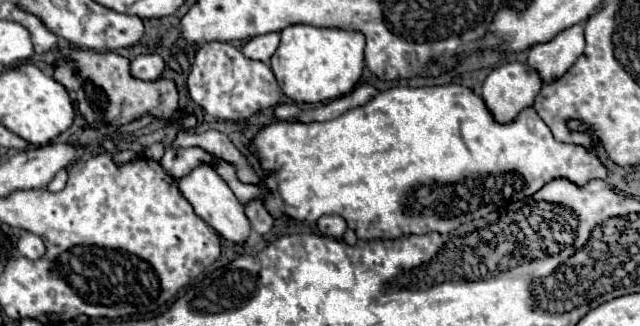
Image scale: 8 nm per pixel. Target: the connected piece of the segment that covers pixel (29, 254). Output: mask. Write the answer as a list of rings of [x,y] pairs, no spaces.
[[[23,231],[21,237],[19,237],[19,243],[17,243],[17,249],[21,251],[21,255],[25,255],[27,259],[41,259],[45,255],[45,245],[41,241],[41,237],[29,233],[29,231]]]

